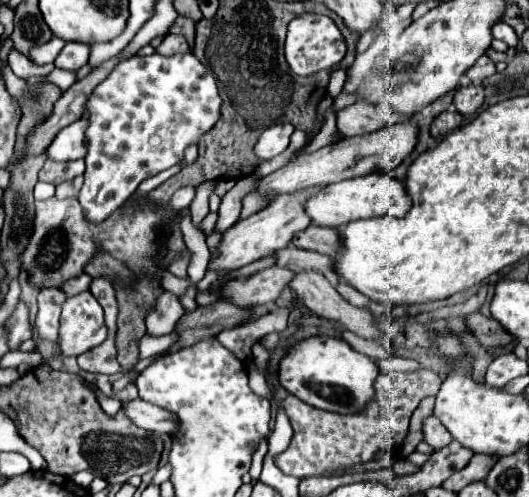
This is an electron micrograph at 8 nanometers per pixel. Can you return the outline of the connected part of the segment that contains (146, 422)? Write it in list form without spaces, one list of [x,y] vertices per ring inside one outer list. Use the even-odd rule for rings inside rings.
[[[131,400],[123,404],[127,416],[145,430],[151,430],[155,434],[175,434],[179,430],[179,420],[173,412],[159,408],[155,404],[143,402],[143,400]]]

